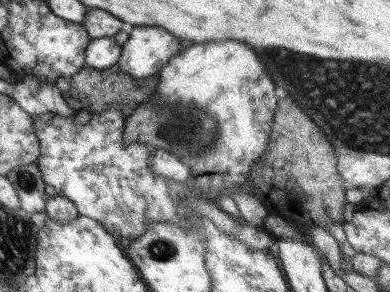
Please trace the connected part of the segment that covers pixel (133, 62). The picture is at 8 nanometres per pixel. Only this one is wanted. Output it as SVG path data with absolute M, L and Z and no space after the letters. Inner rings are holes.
M134 27L121 46L117 64L134 79L152 77L187 44L162 27Z

